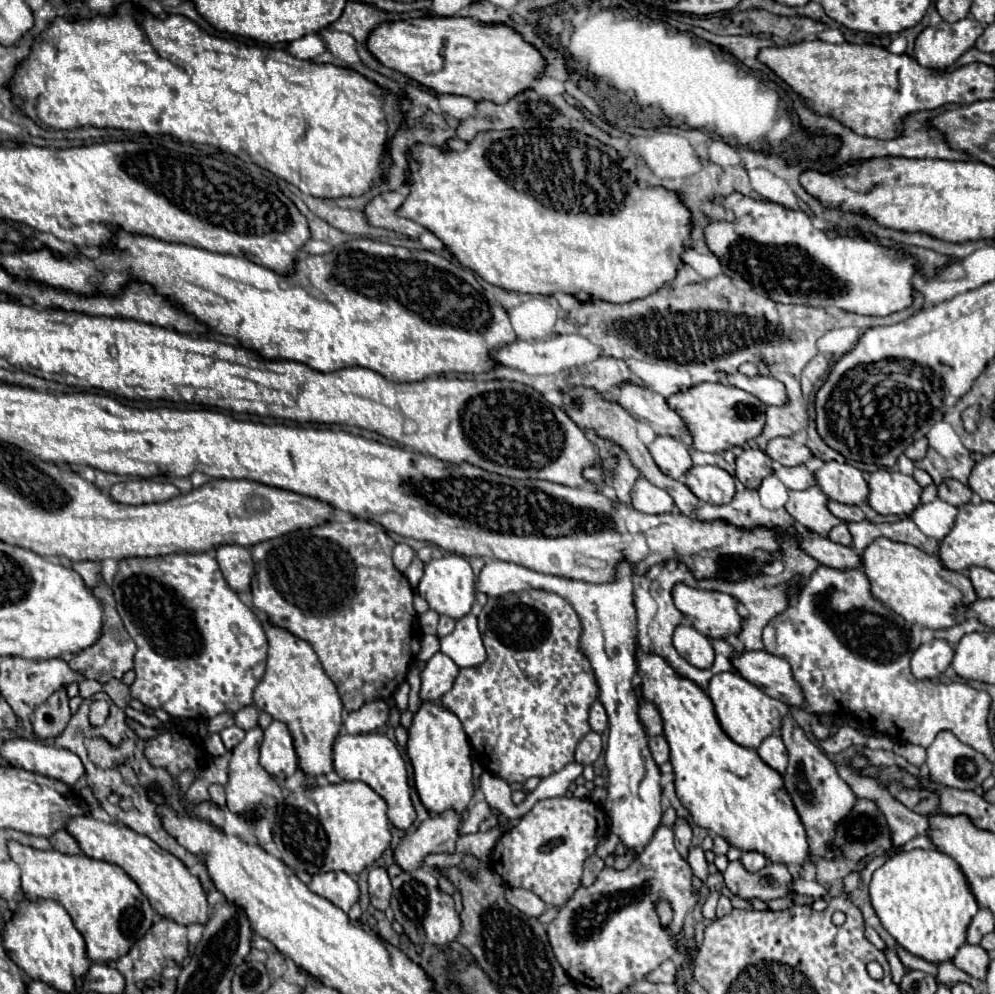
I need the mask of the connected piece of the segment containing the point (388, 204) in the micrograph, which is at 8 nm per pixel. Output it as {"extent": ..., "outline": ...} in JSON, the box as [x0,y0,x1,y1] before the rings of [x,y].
{"extent":[363,192,425,238],"outline":[[[383,192],[375,196],[363,210],[367,224],[385,228],[385,230],[393,230],[397,234],[405,234],[409,238],[417,238],[419,234],[425,232],[425,228],[419,226],[417,222],[399,218],[395,214],[395,210],[401,206],[403,200],[405,200],[405,192]]]}

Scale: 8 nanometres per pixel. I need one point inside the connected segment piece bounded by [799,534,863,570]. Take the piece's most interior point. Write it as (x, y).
(828, 553)

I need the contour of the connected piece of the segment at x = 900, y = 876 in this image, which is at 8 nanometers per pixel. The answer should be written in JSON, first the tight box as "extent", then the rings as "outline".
{"extent":[871,850,979,962],"outline":[[[911,850],[889,858],[873,872],[871,904],[883,928],[899,946],[927,962],[947,962],[965,944],[965,934],[979,906],[957,862],[939,850]]]}

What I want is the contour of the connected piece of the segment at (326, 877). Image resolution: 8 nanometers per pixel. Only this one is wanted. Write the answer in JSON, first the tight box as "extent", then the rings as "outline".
{"extent":[309,872,359,912],"outline":[[[323,872],[323,874],[315,874],[309,890],[327,898],[329,902],[333,902],[337,908],[341,908],[343,912],[349,912],[349,908],[359,902],[359,884],[347,874],[347,872]]]}

